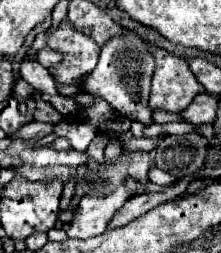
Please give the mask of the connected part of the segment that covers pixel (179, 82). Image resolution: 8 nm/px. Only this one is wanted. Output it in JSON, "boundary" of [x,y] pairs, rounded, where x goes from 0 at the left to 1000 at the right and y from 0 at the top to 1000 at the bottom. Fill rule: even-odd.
{"boundary":[[[688,190],[706,237],[706,285],[688,308],[679,427],[742,427],[760,443],[824,443],[878,379],[923,364],[887,324],[833,229],[805,229],[733,190]]]}

